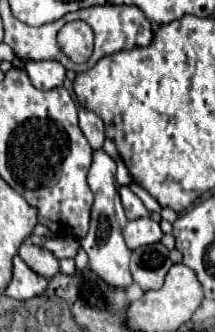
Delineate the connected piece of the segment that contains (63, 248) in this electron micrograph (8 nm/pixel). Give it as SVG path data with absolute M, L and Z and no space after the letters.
M68 235L68 237L54 237L54 239L46 239L44 247L48 251L52 251L58 259L66 259L66 257L76 257L80 243L76 237Z

